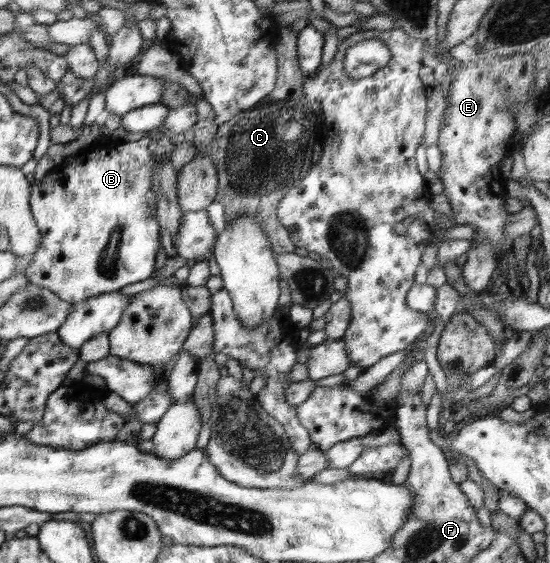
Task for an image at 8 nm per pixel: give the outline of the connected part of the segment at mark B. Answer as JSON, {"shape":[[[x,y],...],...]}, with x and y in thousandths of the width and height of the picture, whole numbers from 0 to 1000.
{"shape":[[[265,240],[251,250],[227,250],[209,261],[187,261],[184,254],[169,259],[165,265],[153,265],[142,279],[135,279],[127,290],[109,290],[100,293],[98,300],[87,307],[69,325],[62,325],[55,336],[55,377],[58,387],[65,393],[65,401],[73,410],[73,435],[65,449],[60,449],[58,464],[47,472],[45,490],[53,496],[53,503],[91,513],[113,535],[120,535],[131,542],[156,535],[164,528],[178,528],[180,522],[211,520],[225,513],[236,503],[251,503],[262,499],[269,492],[278,492],[284,480],[282,460],[291,442],[291,403],[287,389],[284,389],[284,353],[280,353],[280,339],[276,339],[276,306],[280,295],[287,288],[285,277],[269,263],[275,243]]]}

